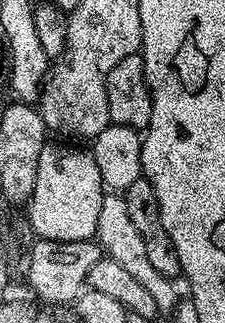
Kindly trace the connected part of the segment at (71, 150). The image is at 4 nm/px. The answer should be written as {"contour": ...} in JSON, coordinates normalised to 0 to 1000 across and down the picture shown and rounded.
{"contour":[[[213,443],[178,474],[160,576],[116,641],[147,724],[204,746],[404,743],[436,715],[444,638],[467,601],[444,523],[396,464]]]}

